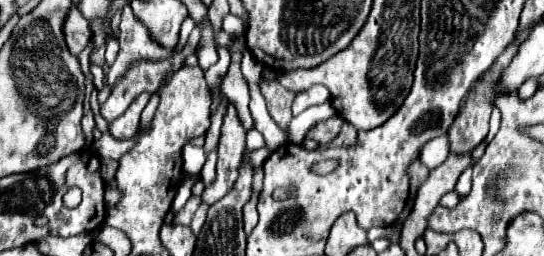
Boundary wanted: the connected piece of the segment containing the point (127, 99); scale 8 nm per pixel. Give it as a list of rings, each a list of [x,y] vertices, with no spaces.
[[[195,27],[191,35],[189,35],[189,41],[185,43],[185,47],[183,47],[179,53],[173,53],[169,59],[163,59],[163,61],[135,61],[135,63],[127,69],[127,73],[111,87],[111,93],[109,93],[107,101],[105,101],[105,105],[101,107],[101,117],[103,117],[107,123],[111,123],[111,121],[115,121],[119,115],[125,113],[125,109],[133,103],[133,99],[135,99],[139,93],[151,93],[151,95],[157,93],[159,87],[163,85],[163,81],[165,81],[167,77],[171,77],[177,69],[183,67],[185,57],[191,55],[191,53],[195,53],[197,43],[199,43],[199,29]]]

